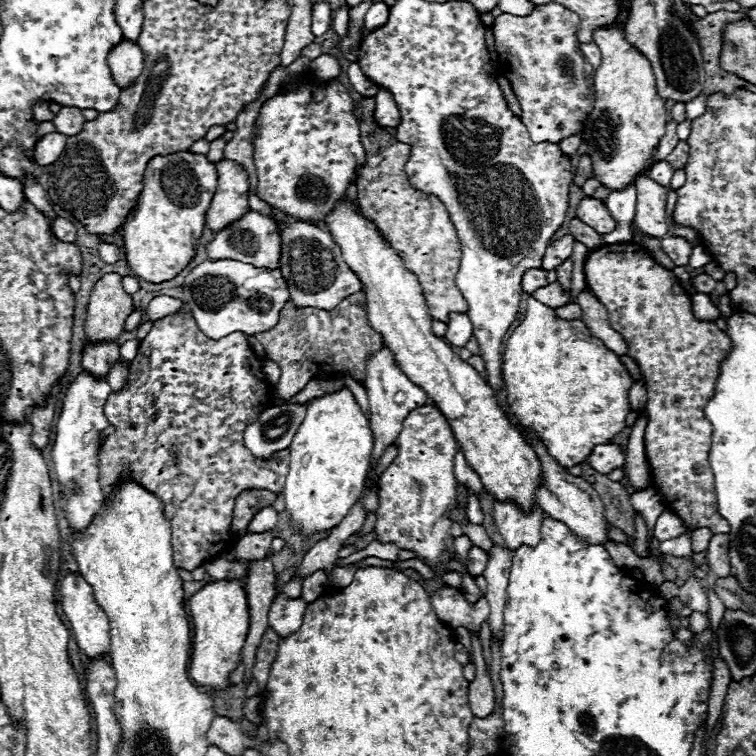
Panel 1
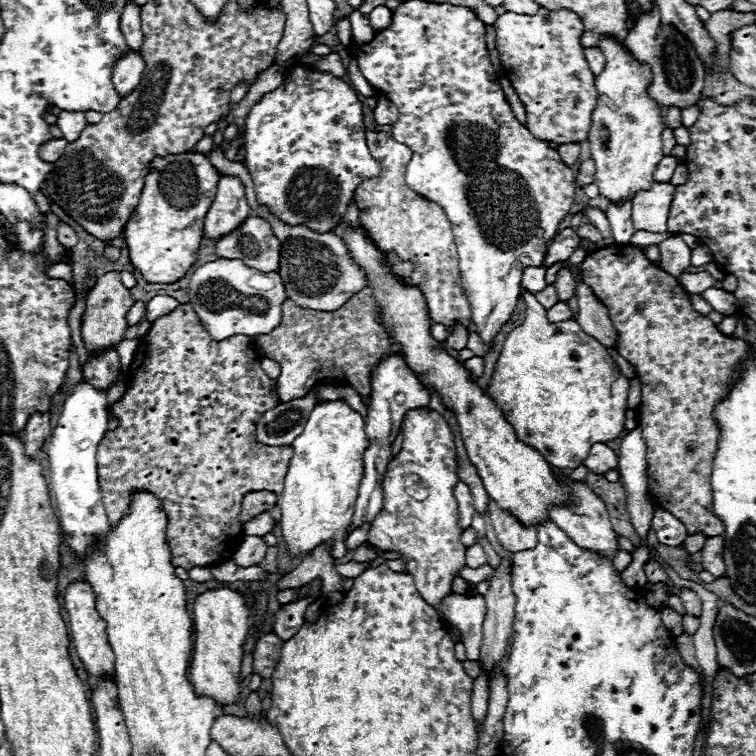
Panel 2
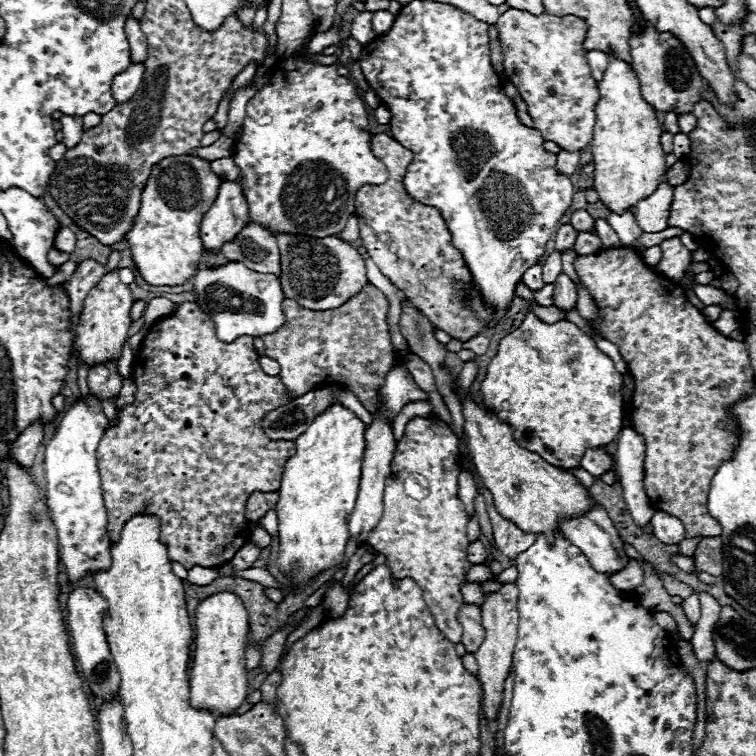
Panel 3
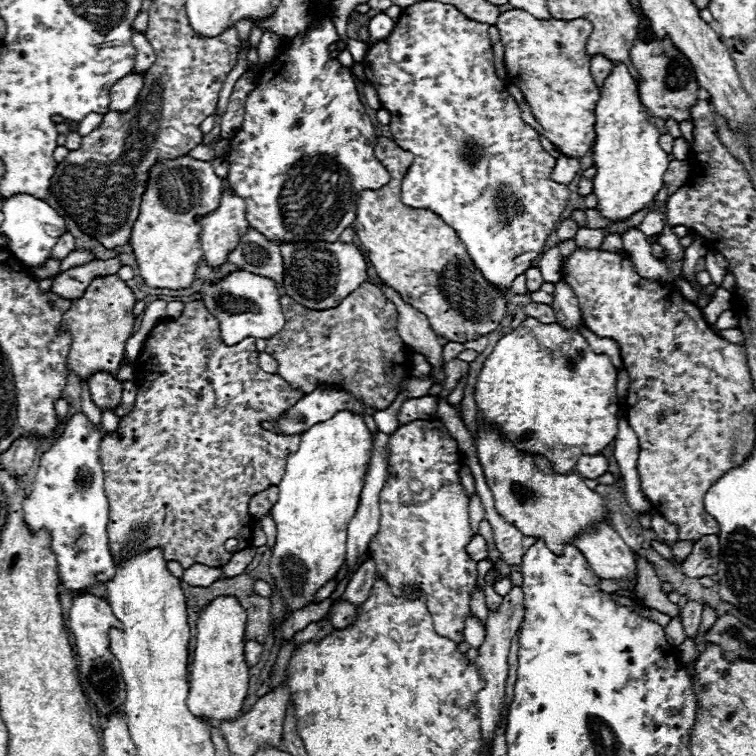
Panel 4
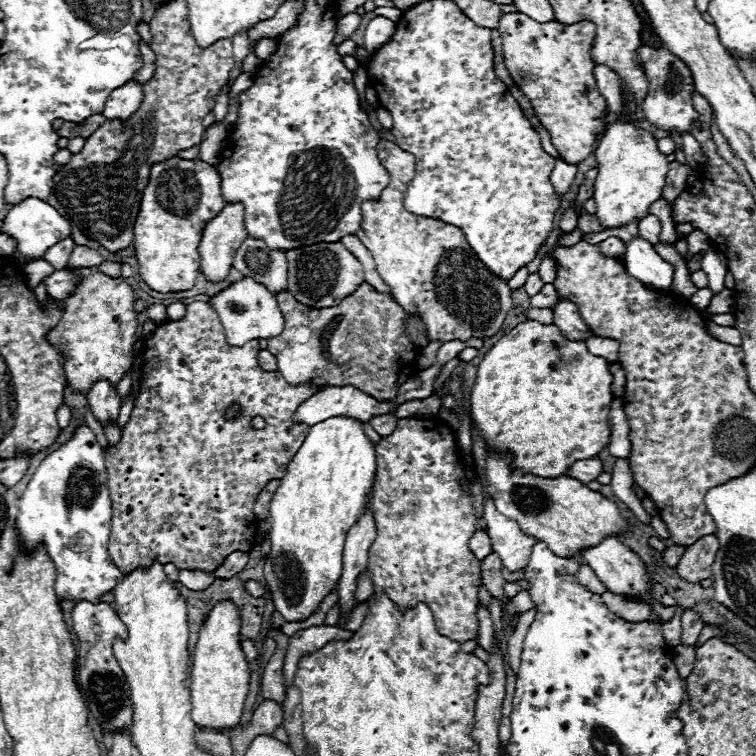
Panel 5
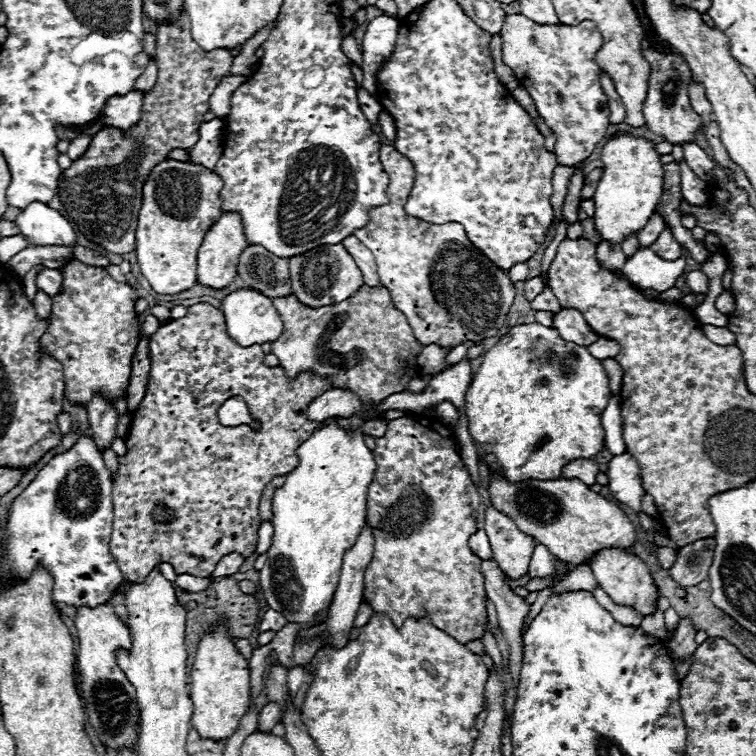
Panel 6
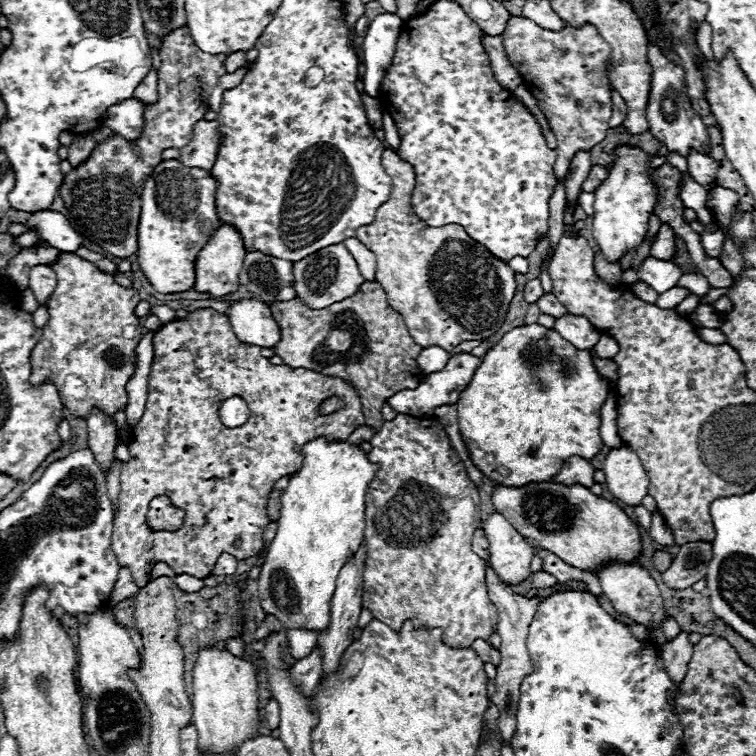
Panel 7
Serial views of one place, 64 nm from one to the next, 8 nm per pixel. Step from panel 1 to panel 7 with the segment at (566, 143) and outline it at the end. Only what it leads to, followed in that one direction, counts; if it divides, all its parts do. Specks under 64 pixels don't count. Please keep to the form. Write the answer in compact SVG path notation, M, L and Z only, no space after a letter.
M558 180L550 200L550 220L546 232L550 246L558 246L560 238L564 236L564 204L566 204L566 186L562 180Z

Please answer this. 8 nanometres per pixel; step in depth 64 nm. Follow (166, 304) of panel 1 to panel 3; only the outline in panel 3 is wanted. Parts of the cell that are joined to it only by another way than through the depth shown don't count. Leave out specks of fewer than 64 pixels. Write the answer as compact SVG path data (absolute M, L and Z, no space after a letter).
M152 298L148 304L146 304L146 310L144 310L144 326L152 326L156 320L168 316L172 312L174 304L168 300L168 298Z

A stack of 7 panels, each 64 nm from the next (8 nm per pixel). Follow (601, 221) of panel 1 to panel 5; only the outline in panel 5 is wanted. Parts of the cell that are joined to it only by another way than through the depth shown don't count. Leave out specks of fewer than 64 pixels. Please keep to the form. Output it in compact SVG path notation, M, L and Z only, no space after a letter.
M616 236L606 238L604 242L600 242L598 248L600 248L600 252L604 256L612 256L612 258L622 258L624 256L624 242L620 238L616 238Z

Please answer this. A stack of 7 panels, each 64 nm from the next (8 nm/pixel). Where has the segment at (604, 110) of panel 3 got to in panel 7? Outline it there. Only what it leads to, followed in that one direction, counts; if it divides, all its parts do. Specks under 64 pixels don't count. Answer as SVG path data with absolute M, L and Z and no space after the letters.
M630 144L618 146L612 150L612 162L608 166L608 178L594 192L594 216L592 216L592 234L598 242L604 256L612 260L620 260L626 250L636 248L648 230L648 220L654 214L654 206L658 202L658 188L652 182L654 168L650 166L650 154L642 148L634 148Z

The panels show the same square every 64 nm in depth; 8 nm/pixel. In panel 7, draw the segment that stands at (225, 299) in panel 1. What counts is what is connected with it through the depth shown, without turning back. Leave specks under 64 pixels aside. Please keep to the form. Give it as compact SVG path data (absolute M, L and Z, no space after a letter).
M242 298L230 304L228 322L244 344L274 348L280 340L280 326L272 316L270 304L258 298Z

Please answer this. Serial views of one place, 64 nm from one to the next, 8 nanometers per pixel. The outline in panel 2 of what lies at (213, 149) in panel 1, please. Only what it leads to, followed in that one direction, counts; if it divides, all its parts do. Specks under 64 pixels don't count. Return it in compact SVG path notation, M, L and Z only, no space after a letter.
M218 122L218 132L214 136L214 150L208 154L212 166L218 170L218 172L224 172L224 174L232 174L232 176L238 176L242 180L242 184L246 186L246 198L248 198L248 204L252 208L254 214L260 214L262 218L266 218L270 224L272 224L272 230L276 234L276 238L280 240L280 276L284 280L284 286L286 286L286 292L288 292L288 298L294 300L300 308L312 308L312 310L322 310L322 312L332 312L336 308L340 308L350 296L354 296L356 292L360 292L364 286L366 286L366 278L364 278L364 272L348 258L348 250L344 246L344 242L332 234L332 232L326 232L326 234L318 234L318 232L312 232L308 226L290 226L290 224L284 224L280 220L276 220L276 216L272 216L268 212L266 206L260 206L256 202L256 194L254 194L254 184L252 184L252 178L248 174L248 170L238 164L238 162L230 162L224 158L224 152L222 152L222 132L226 128L226 122Z

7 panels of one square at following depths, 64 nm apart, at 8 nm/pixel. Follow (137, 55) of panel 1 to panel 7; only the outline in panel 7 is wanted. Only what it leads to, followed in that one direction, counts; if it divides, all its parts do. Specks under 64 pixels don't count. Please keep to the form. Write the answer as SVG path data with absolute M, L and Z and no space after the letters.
M128 98L124 100L124 104L114 104L112 108L108 108L108 112L104 112L102 124L132 142L142 132L144 106L136 98Z

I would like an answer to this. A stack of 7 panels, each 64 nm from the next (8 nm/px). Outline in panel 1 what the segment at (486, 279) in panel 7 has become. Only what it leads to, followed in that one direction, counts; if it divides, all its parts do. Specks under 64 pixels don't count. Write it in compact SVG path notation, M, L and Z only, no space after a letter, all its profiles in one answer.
M362 96L360 110L360 142L366 150L366 164L358 168L358 204L362 214L372 218L394 250L404 258L406 268L412 270L422 286L428 312L434 320L448 322L450 312L468 312L468 304L456 288L456 274L460 268L462 246L456 236L444 204L432 196L416 190L406 176L404 164L410 158L410 144L396 140L374 120L374 98Z

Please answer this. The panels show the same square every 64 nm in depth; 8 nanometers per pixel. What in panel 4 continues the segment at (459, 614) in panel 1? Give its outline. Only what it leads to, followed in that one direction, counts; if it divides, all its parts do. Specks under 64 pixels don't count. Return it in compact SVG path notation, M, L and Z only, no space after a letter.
M472 612L466 618L466 628L464 628L464 642L468 642L472 648L480 648L484 642L484 624L480 622L478 616Z

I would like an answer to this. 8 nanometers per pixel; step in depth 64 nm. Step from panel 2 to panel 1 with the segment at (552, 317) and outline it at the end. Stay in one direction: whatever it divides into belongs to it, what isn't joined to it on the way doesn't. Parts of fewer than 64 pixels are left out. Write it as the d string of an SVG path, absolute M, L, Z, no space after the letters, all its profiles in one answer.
M568 304L568 306L558 308L556 316L564 318L564 320L578 320L578 318L582 318L582 308L578 304Z

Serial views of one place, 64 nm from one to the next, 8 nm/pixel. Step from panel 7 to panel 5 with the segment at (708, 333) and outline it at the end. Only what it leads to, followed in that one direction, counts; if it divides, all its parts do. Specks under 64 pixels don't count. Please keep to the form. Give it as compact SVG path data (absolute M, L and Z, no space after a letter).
M706 322L706 328L720 342L726 342L726 344L732 344L732 346L740 346L742 344L742 336L740 336L740 332L736 332L736 328L718 326L714 322Z

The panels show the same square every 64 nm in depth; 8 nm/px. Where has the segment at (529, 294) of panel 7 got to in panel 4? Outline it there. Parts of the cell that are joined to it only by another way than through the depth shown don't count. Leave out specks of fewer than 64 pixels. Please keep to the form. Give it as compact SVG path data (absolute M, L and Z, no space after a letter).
M534 266L528 268L528 270L526 270L526 286L528 286L528 290L530 290L530 292L536 292L542 284L544 284L544 280L542 280L540 270L534 268Z

